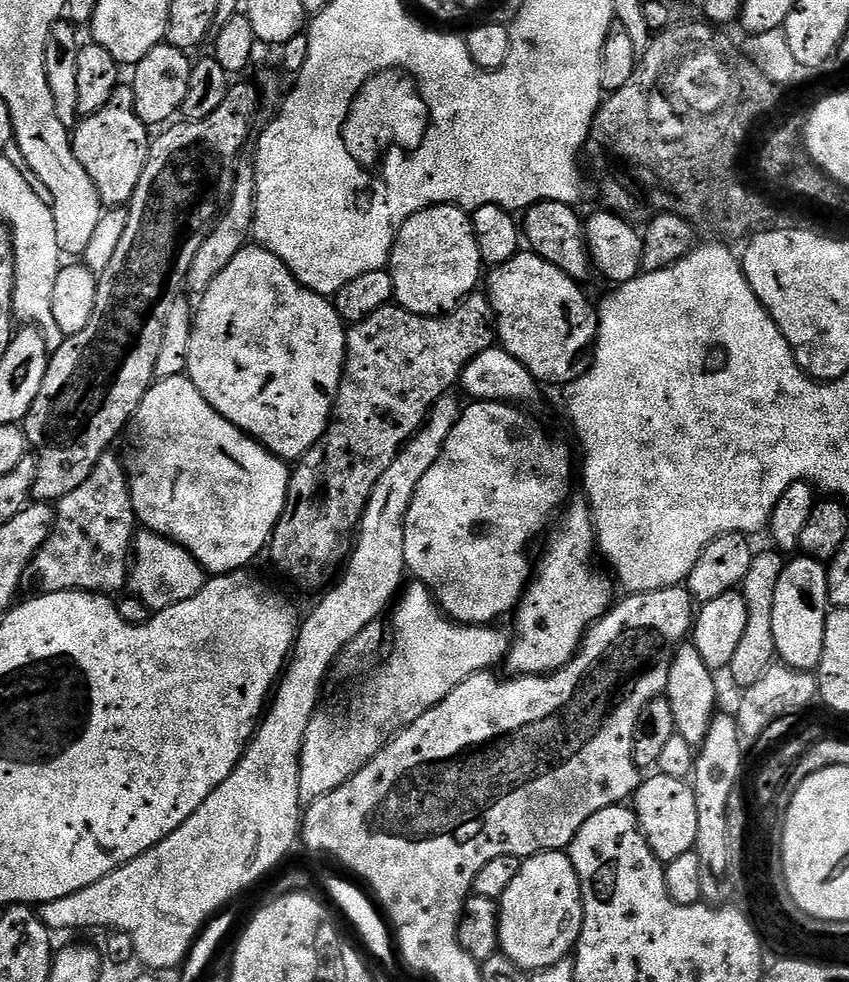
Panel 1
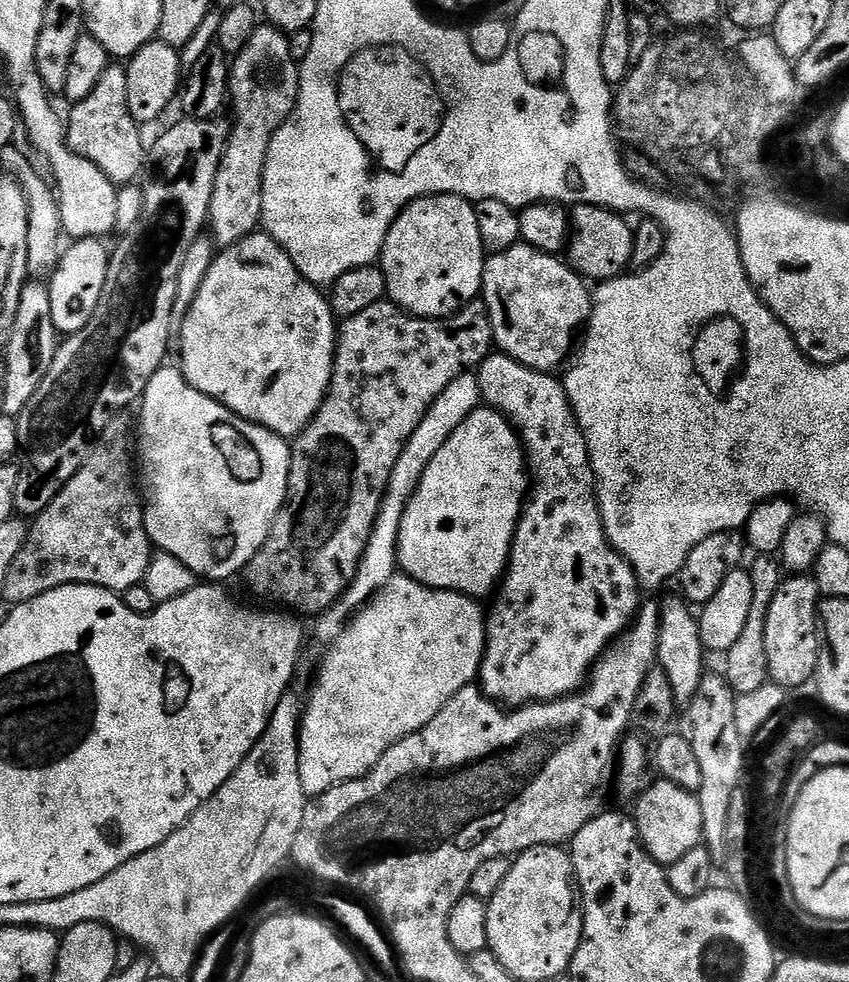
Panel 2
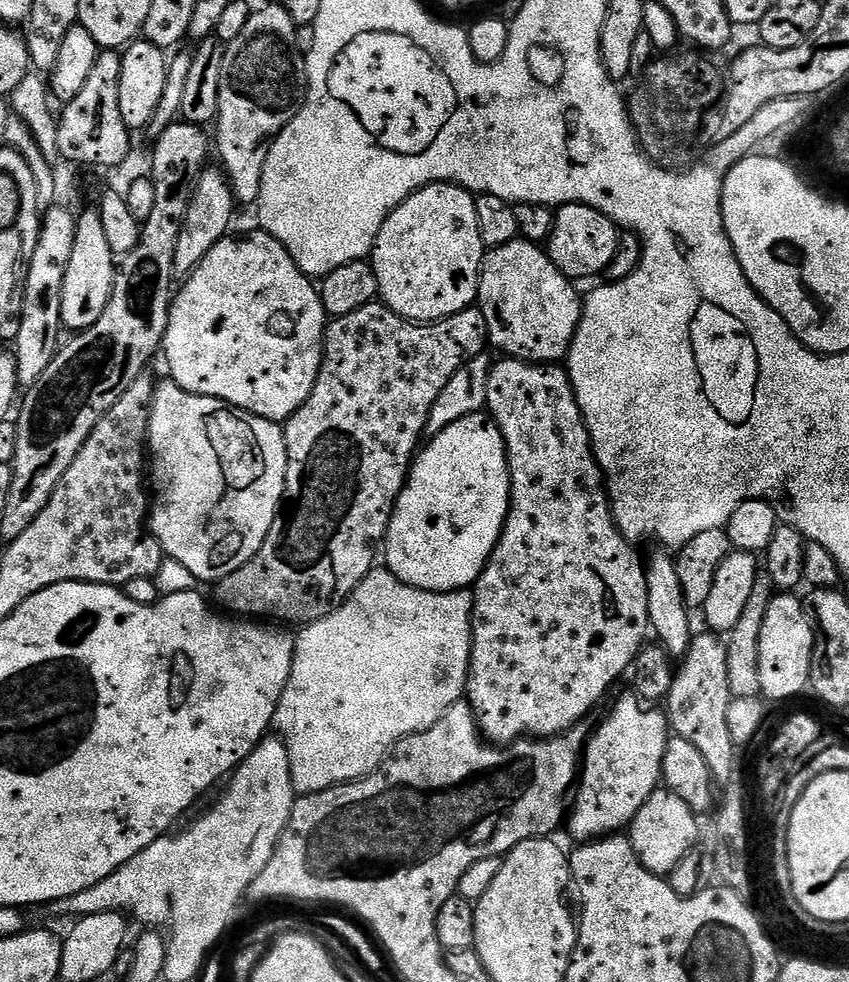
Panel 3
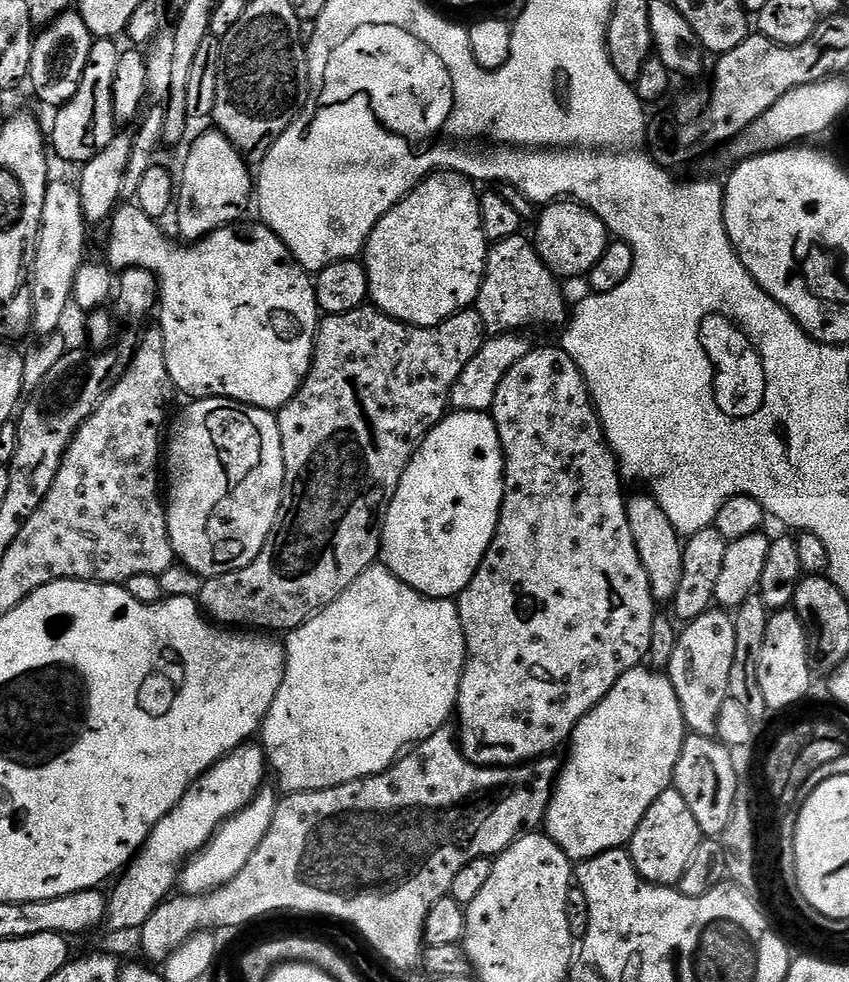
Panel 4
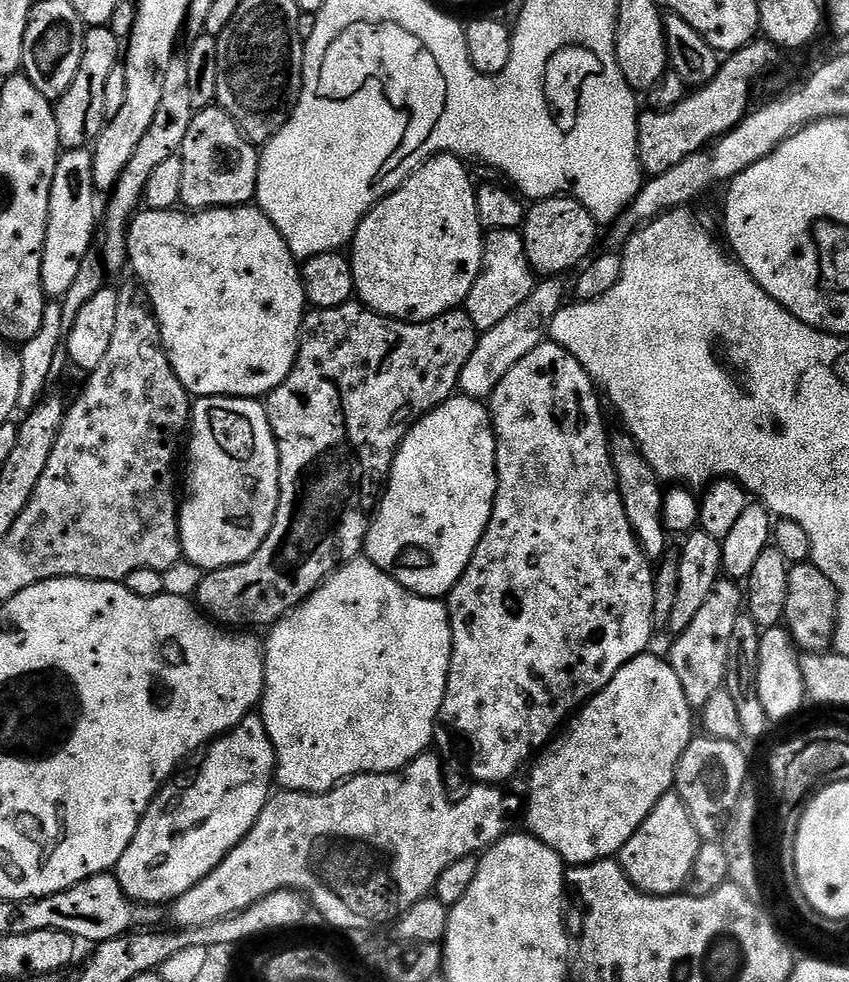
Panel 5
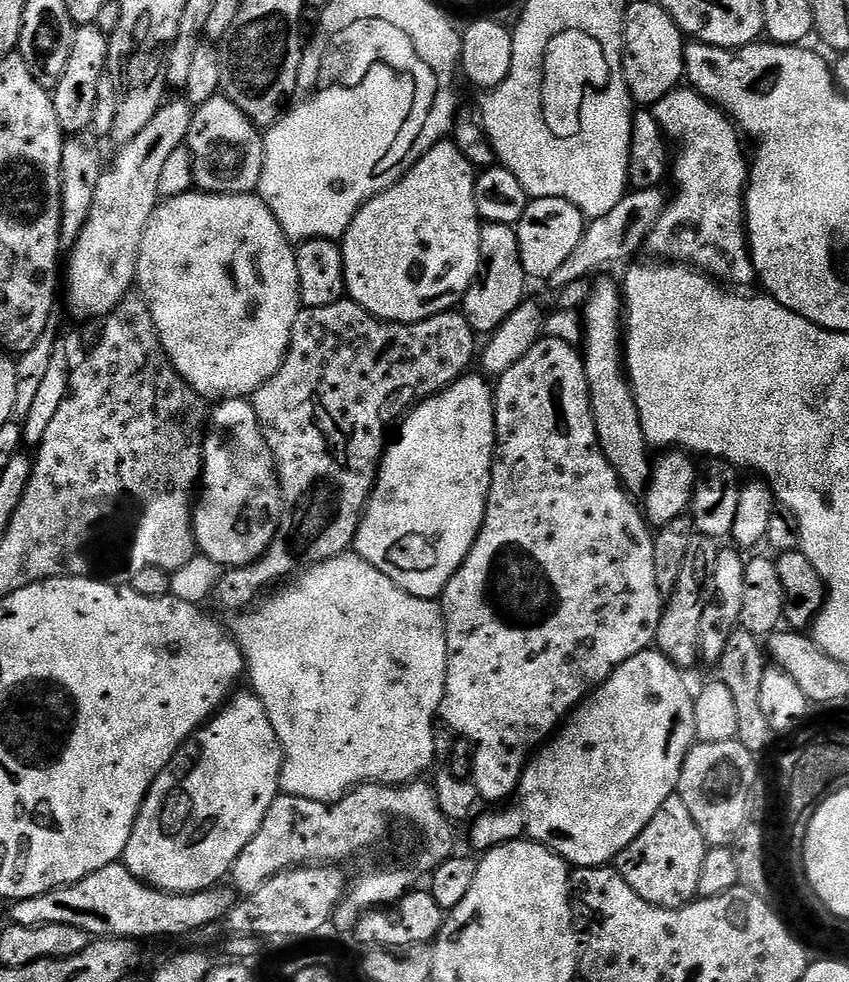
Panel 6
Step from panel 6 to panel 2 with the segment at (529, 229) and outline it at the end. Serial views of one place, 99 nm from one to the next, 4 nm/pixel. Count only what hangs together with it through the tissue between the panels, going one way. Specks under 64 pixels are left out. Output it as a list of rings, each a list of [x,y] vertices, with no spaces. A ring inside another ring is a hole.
[[[578,204],[570,212],[570,231],[566,245],[566,260],[573,272],[576,272],[585,281],[603,282],[614,280],[629,271],[634,250],[633,225],[627,224],[625,217],[619,212],[612,212],[609,208],[599,208],[596,204]]]

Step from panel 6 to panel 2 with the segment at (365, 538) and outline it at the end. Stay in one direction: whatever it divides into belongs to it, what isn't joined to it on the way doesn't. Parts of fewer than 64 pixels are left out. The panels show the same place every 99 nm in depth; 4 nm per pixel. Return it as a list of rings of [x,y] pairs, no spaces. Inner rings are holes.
[[[487,406],[477,408],[446,438],[446,446],[434,454],[434,462],[426,466],[426,474],[422,474],[422,482],[414,498],[410,498],[406,514],[402,514],[396,551],[399,571],[431,588],[460,592],[473,598],[491,597],[507,569],[516,524],[529,492],[530,473],[516,429],[499,412]]]

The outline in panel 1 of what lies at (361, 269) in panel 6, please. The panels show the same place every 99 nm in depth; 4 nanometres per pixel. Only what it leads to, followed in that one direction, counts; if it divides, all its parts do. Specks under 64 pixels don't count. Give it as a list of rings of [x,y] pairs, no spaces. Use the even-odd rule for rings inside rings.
[[[435,204],[433,208],[414,214],[398,229],[392,247],[390,271],[394,282],[394,300],[401,308],[419,316],[442,316],[452,312],[462,301],[477,291],[476,283],[481,283],[482,261],[478,242],[474,238],[472,217],[463,208],[454,204]]]

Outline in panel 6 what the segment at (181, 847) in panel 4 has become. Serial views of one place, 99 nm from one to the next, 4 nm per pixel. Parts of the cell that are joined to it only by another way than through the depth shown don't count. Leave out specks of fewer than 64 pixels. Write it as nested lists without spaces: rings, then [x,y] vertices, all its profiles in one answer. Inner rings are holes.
[[[251,690],[239,692],[237,691],[204,727],[196,731],[191,742],[176,751],[175,758],[158,774],[158,778],[150,786],[148,797],[142,802],[140,813],[132,827],[130,842],[126,842],[122,863],[130,870],[130,874],[134,874],[134,878],[138,878],[152,888],[160,888],[163,892],[204,892],[208,888],[217,887],[223,881],[220,879],[223,876],[225,879],[231,873],[238,854],[242,854],[242,850],[246,850],[254,834],[258,834],[258,826],[262,826],[262,818],[266,818],[266,810],[270,810],[276,797],[281,795],[280,775],[284,765],[284,751],[278,742],[278,734],[266,714],[266,706],[256,697],[256,693]]]

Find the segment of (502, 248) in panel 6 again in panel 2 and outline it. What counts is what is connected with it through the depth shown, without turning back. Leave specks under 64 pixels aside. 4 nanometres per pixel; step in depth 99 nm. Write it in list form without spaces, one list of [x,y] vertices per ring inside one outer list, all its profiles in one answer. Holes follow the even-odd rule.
[[[521,242],[510,246],[510,250],[493,252],[485,259],[482,303],[488,311],[495,347],[522,366],[533,368],[535,372],[552,374],[567,358],[568,351],[569,356],[573,351],[572,339],[575,338],[576,331],[578,336],[588,323],[592,313],[592,292],[582,277],[573,272],[559,255],[539,252],[537,248]]]

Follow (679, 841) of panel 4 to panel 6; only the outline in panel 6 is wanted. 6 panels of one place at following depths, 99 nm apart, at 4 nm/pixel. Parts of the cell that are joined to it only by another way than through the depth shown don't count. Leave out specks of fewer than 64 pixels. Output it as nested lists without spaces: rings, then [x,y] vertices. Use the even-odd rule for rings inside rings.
[[[674,794],[662,802],[658,814],[650,818],[646,830],[626,846],[614,861],[614,867],[623,880],[647,904],[659,908],[682,908],[697,899],[698,877],[702,875],[702,862],[710,845],[702,838],[686,802],[679,794]]]

